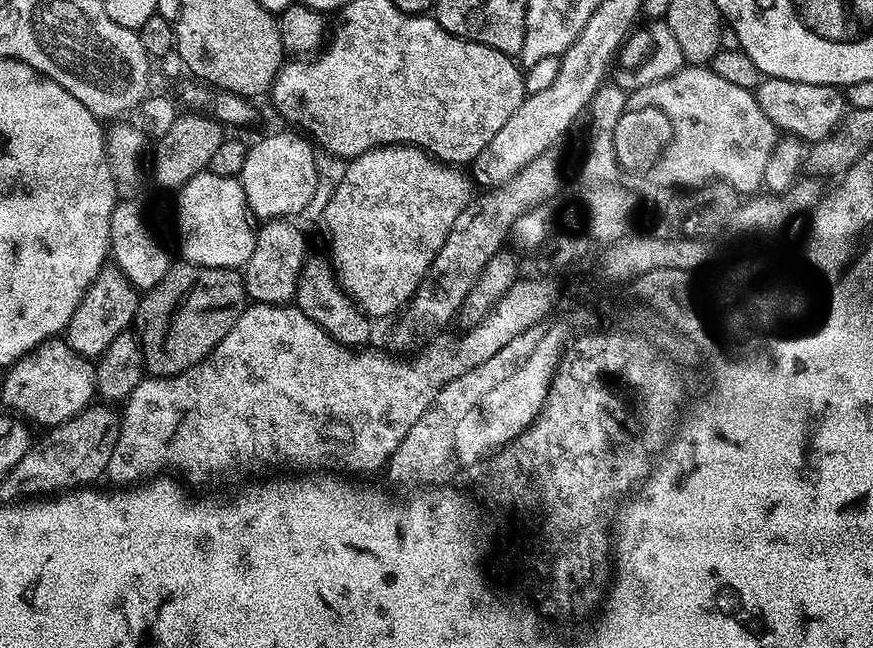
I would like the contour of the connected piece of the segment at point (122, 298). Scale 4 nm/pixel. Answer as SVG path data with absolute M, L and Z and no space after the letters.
M105 263L104 269L94 278L86 290L82 302L74 310L66 329L66 343L80 356L98 358L118 338L118 334L133 327L141 293L122 274L115 263Z

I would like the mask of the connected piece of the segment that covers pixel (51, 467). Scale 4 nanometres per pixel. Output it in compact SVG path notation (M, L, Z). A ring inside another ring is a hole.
M89 406L57 428L47 429L44 437L36 445L33 443L8 473L6 483L9 490L17 492L20 495L17 497L32 498L37 494L63 494L81 486L95 485L92 483L108 471L110 454L120 429L117 413L108 409L111 407L96 407Z

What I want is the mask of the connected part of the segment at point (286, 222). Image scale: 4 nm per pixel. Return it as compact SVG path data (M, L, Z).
M291 219L266 220L255 229L254 254L244 264L242 275L249 301L257 304L287 305L295 297L300 275L309 255L304 236Z

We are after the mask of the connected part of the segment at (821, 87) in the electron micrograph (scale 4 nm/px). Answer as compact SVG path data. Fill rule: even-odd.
M767 77L755 89L755 94L763 113L779 131L797 136L810 144L833 135L848 112L845 93L832 84L794 82L790 79Z

